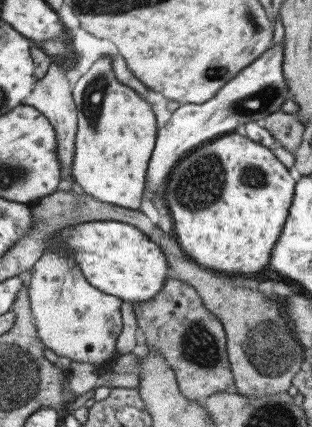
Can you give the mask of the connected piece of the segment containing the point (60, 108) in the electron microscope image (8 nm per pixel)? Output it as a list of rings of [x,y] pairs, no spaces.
[[[54,60],[48,66],[47,72],[43,75],[43,78],[35,81],[32,92],[22,100],[22,104],[34,106],[51,121],[51,124],[54,126],[55,132],[57,133],[60,165],[63,170],[69,170],[69,168],[72,169],[74,157],[74,140],[77,132],[78,112],[76,104],[74,103],[71,86],[69,85],[69,81],[67,81],[67,76],[65,74],[65,68],[59,66]]]

